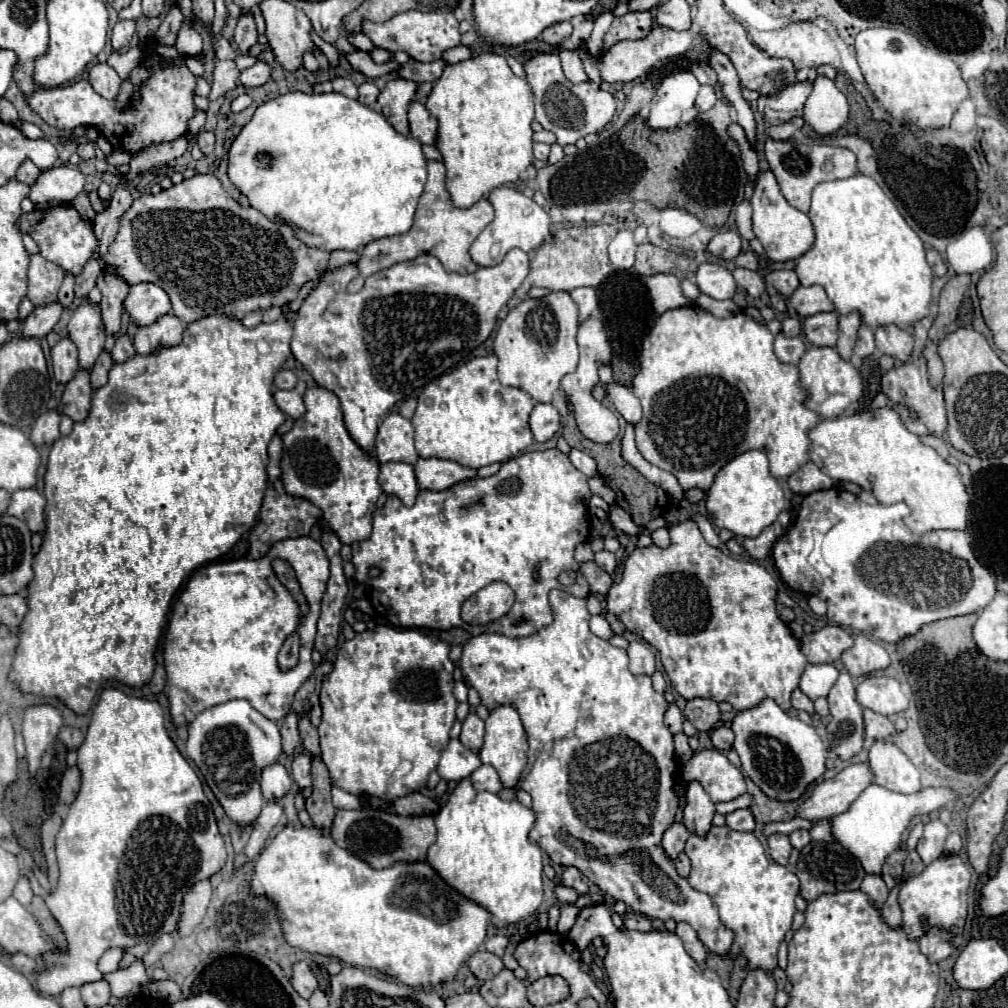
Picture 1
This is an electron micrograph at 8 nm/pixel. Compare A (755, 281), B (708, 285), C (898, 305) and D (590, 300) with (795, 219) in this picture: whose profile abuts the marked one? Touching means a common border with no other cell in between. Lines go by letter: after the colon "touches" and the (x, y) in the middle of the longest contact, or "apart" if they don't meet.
A: apart
B: apart
C: touches (814, 237)
D: apart

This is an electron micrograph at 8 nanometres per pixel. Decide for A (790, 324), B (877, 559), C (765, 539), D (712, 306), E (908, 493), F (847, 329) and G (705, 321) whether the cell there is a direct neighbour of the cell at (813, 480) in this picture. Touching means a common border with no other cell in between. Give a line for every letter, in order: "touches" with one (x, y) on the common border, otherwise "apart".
A: apart
B: touches (810, 493)
C: apart
D: apart
E: touches (823, 472)
F: apart
G: touches (798, 468)

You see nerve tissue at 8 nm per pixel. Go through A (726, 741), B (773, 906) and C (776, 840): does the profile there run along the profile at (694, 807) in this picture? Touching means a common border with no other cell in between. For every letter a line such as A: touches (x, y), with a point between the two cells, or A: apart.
A: apart
B: touches (701, 835)
C: apart

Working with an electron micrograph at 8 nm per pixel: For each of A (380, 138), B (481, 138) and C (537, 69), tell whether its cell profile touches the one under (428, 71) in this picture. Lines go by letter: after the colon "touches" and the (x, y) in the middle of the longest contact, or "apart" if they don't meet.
A: apart
B: touches (440, 75)
C: apart

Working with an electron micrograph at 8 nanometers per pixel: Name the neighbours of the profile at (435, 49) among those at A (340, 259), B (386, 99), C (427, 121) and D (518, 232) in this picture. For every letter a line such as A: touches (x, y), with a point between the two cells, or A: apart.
A: apart
B: apart
C: apart
D: apart

